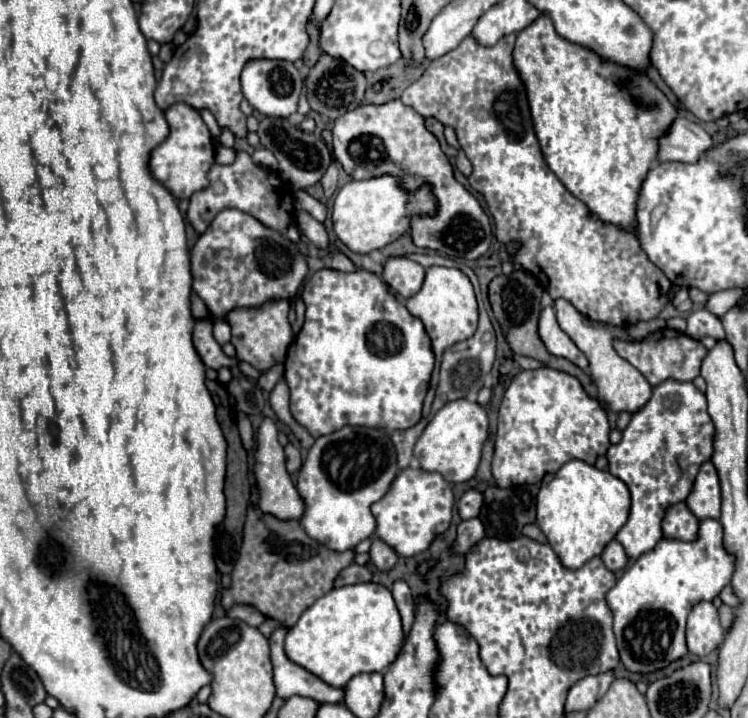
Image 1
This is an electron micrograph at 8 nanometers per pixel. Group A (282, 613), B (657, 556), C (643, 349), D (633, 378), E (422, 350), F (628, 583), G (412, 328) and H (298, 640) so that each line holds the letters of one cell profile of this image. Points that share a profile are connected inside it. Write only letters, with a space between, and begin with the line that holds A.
A
B F
C
D
E G
H

